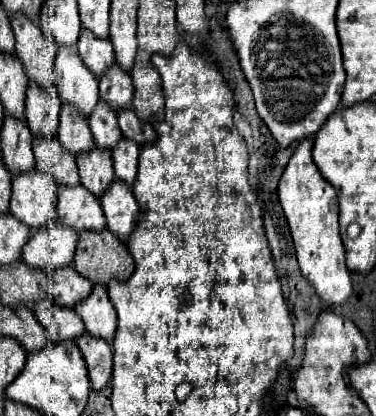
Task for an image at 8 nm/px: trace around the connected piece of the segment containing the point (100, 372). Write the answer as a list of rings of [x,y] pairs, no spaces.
[[[83,333],[77,339],[77,345],[87,361],[87,369],[89,369],[89,379],[91,379],[91,387],[95,391],[103,389],[109,379],[111,379],[111,371],[113,371],[113,353],[111,353],[111,345],[101,339],[101,337],[93,337],[89,333]]]

